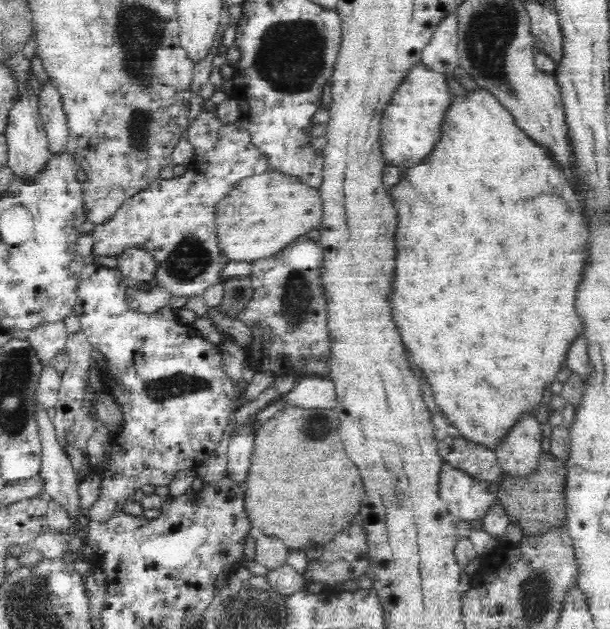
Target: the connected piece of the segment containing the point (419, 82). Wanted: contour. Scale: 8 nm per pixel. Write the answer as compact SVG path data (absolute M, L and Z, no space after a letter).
M422 60L407 71L399 85L395 87L395 91L391 93L391 97L387 99L385 107L381 109L377 146L388 165L401 169L413 167L431 151L439 137L439 123L445 107L449 105L449 97L443 74L433 71Z

